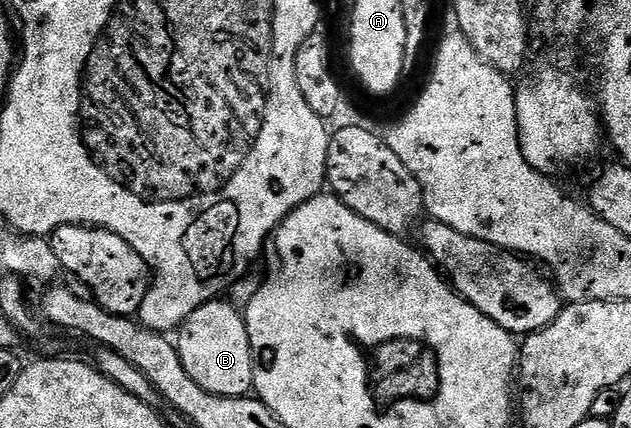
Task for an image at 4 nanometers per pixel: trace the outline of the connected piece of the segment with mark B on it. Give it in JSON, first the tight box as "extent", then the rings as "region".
{"extent":[175,298,255,396],"region":[[[225,298],[209,300],[181,324],[175,336],[183,370],[216,396],[249,396],[253,392],[255,357],[242,309]]]}

